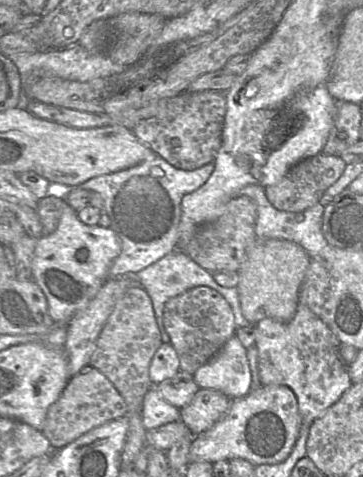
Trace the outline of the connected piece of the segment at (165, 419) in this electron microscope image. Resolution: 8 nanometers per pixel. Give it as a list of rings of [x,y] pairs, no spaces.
[[[150,387],[143,399],[142,420],[146,430],[180,421],[179,409],[168,403],[154,387]]]

